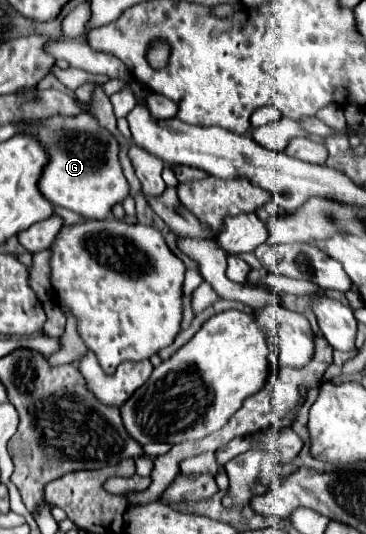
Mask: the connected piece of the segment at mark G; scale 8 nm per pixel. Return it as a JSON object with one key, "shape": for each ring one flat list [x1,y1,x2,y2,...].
{"shape":[[88,113,78,117,56,115,46,121,28,121,28,125,32,125,32,135,50,155,38,187,52,205,66,207,86,219,104,219,112,213,116,203,122,203,130,195,128,181,118,161,120,145,94,117]]}

